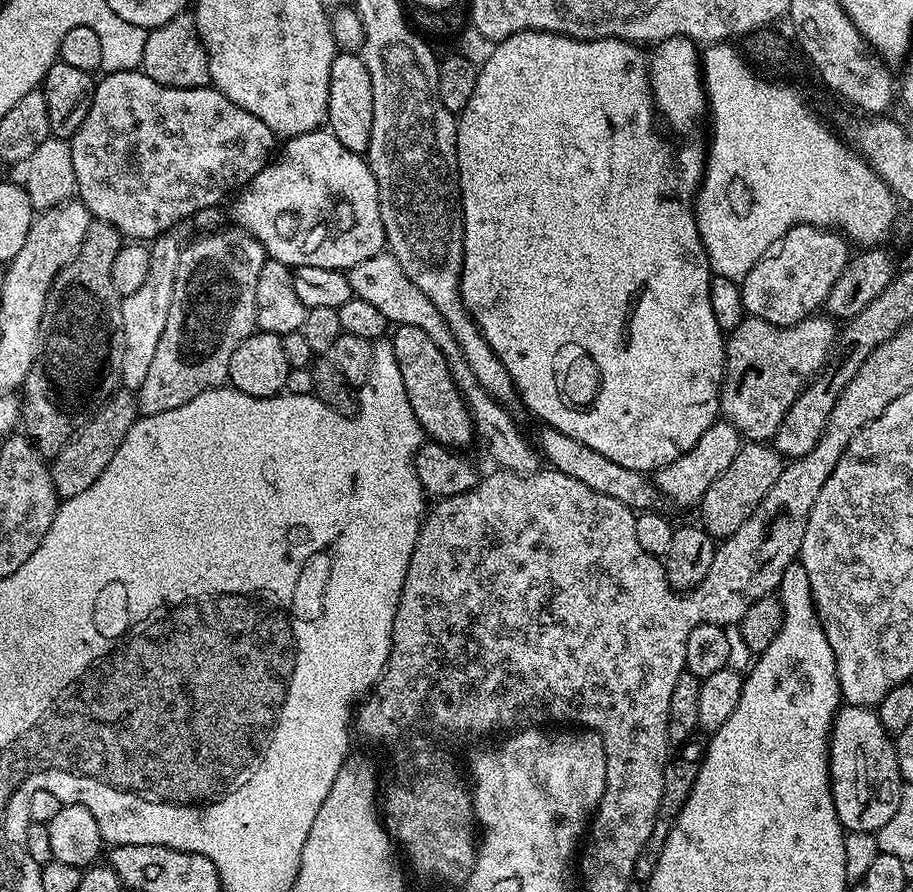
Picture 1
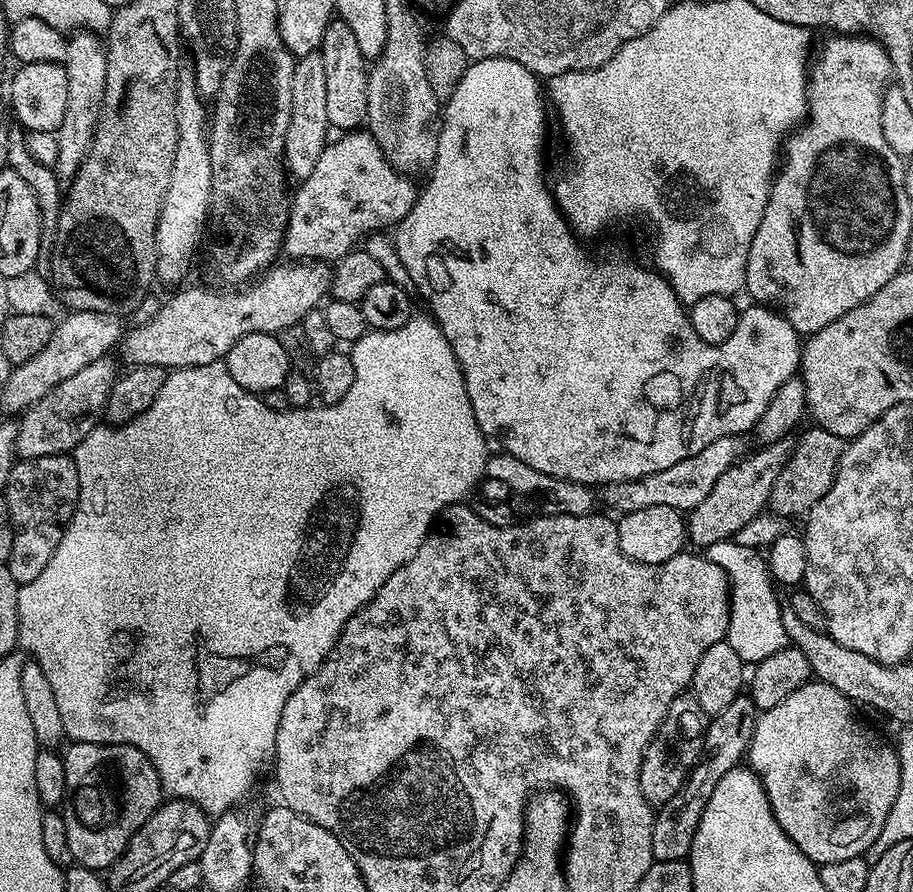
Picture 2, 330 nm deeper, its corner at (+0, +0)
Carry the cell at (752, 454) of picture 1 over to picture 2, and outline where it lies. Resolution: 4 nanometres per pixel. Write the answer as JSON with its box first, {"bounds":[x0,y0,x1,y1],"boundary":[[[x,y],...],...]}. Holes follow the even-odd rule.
{"bounds":[768,427,846,518],"boundary":[[[809,427],[809,432],[801,431],[795,441],[792,457],[782,466],[778,474],[778,482],[774,482],[774,490],[768,499],[771,511],[781,518],[787,516],[803,517],[830,490],[836,477],[836,467],[844,453],[846,444],[838,438],[838,434],[830,434],[830,430]]]}

